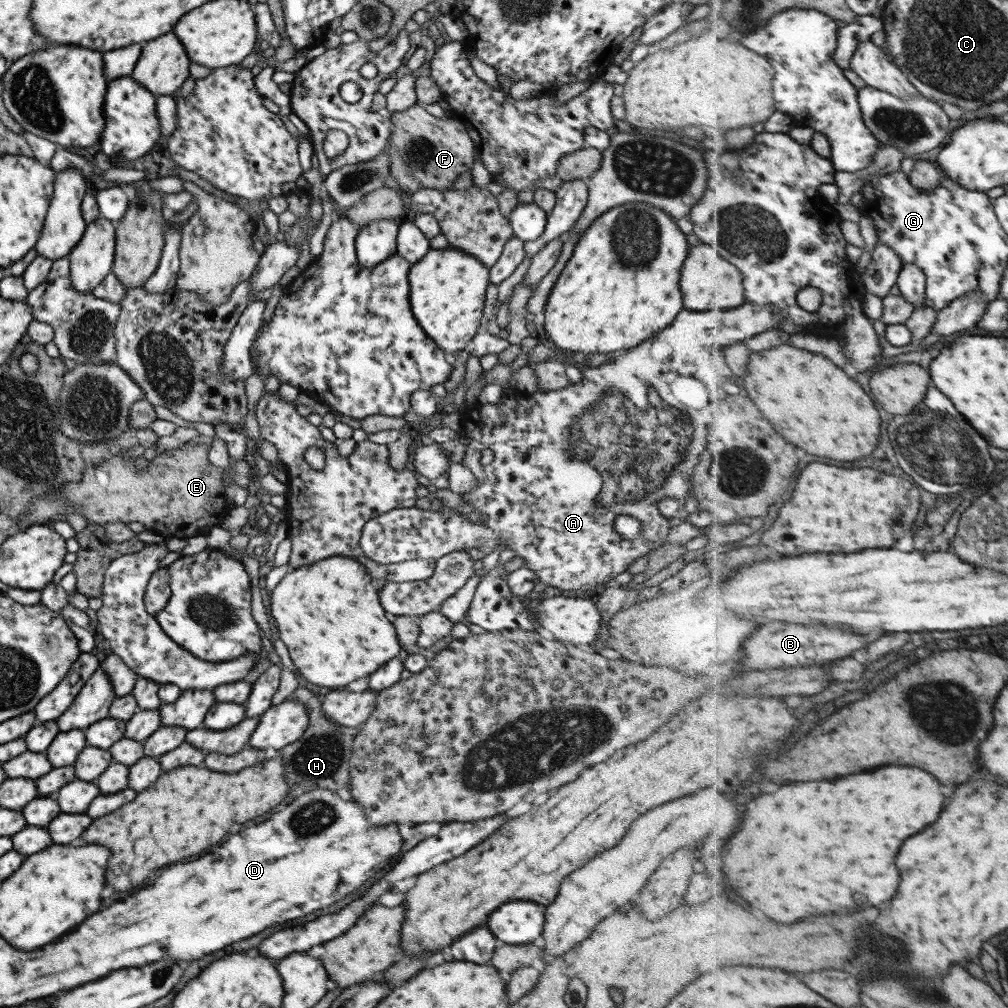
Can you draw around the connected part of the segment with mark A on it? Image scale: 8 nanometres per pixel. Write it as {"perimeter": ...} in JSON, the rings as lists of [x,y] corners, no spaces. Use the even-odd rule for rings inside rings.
{"perimeter":[[[745,304],[734,309],[705,312],[681,309],[669,326],[643,340],[639,346],[617,352],[609,362],[602,360],[586,365],[586,368],[584,366],[582,377],[576,383],[567,384],[559,390],[536,390],[528,394],[503,392],[496,404],[476,404],[459,418],[461,435],[470,440],[459,463],[469,467],[477,479],[477,488],[461,494],[461,497],[479,510],[479,523],[471,524],[447,507],[436,511],[414,507],[393,509],[363,524],[359,547],[373,562],[393,565],[413,559],[437,560],[444,554],[467,551],[471,547],[488,554],[503,542],[505,548],[514,551],[514,556],[523,558],[523,567],[533,570],[537,582],[561,591],[580,589],[588,595],[593,585],[606,584],[616,574],[627,570],[635,558],[647,556],[651,549],[666,542],[669,527],[678,519],[665,518],[660,514],[657,503],[661,498],[674,498],[684,509],[691,505],[689,477],[693,474],[702,447],[697,446],[693,439],[694,428],[689,414],[683,412],[683,408],[678,410],[677,400],[671,394],[657,394],[661,390],[654,385],[653,374],[663,374],[663,369],[669,367],[676,371],[678,379],[692,379],[692,374],[685,373],[688,366],[675,362],[679,352],[701,354],[705,361],[705,352],[721,354],[726,347],[753,338],[782,322],[787,323],[787,314],[771,306]],[[485,448],[493,453],[493,459],[487,465],[480,462],[481,450]],[[620,514],[631,515],[641,521],[637,538],[625,540],[615,532],[613,519]]]}

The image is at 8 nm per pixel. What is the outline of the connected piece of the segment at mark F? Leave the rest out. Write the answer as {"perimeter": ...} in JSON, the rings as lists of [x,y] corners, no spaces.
{"perimeter":[[[419,103],[391,114],[388,119],[392,132],[385,154],[390,156],[391,177],[405,196],[419,189],[442,191],[452,188],[452,182],[472,168],[474,152],[471,140],[464,126],[454,119],[432,116]]]}

